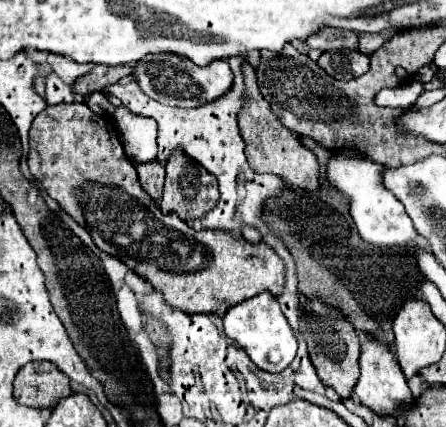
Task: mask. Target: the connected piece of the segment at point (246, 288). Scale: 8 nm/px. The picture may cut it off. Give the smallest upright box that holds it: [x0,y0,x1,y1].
[28,103,284,317]

